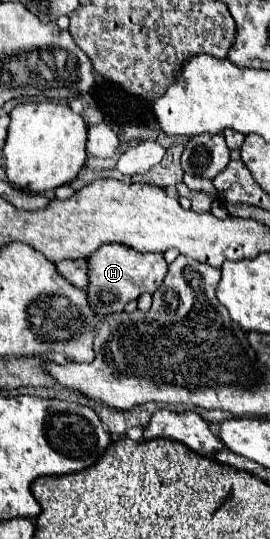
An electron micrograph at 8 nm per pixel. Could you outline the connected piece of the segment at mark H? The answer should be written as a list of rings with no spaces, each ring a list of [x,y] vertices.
[[[108,243],[98,249],[90,257],[90,287],[88,287],[88,301],[98,315],[112,315],[122,313],[126,303],[138,301],[144,293],[156,293],[162,287],[166,277],[166,261],[162,253],[138,253],[126,245]]]

